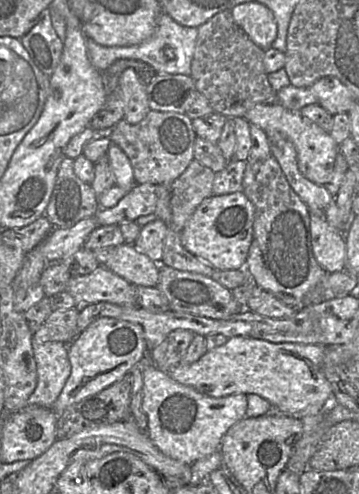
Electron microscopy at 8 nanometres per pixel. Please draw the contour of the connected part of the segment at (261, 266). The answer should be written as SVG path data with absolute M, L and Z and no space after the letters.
M270 156L250 161L243 177L242 192L253 204L253 240L246 259L246 270L255 285L299 310L302 298L328 273L316 261L311 246L310 215L306 204L289 185L279 163Z

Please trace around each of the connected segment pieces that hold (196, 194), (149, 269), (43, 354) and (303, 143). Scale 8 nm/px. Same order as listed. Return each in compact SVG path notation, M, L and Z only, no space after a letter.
M196 160L171 184L172 223L170 229L178 234L196 208L207 198L213 196L212 186L215 172Z
M133 244L114 248L114 254L103 266L135 286L157 285L160 263L152 261Z
M33 341L37 386L27 406L51 409L71 374L68 346L62 342Z
M257 103L247 110L245 118L266 133L276 131L290 140L297 151L299 171L306 179L318 185L325 185L331 180L339 149L329 131L311 122L298 111L286 109L278 103Z

